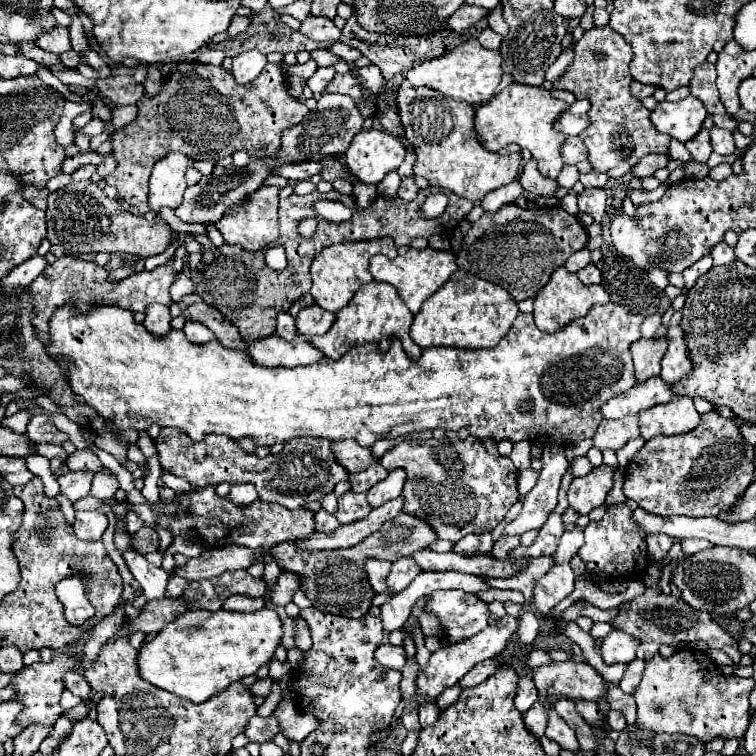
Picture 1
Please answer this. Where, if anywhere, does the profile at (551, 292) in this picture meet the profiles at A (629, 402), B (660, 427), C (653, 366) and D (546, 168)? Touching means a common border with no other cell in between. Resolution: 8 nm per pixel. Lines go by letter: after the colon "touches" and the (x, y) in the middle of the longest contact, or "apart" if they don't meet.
A: apart
B: apart
C: apart
D: apart

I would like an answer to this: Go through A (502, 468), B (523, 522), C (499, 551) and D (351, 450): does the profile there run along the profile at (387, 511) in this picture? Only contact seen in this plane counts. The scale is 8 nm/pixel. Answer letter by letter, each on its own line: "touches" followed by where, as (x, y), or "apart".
A: touches (402, 503)
B: apart
C: apart
D: apart

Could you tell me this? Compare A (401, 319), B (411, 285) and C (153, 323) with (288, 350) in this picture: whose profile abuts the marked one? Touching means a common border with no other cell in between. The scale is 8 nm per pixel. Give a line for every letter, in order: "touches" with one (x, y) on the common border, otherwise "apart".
A: touches (314, 346)
B: apart
C: apart

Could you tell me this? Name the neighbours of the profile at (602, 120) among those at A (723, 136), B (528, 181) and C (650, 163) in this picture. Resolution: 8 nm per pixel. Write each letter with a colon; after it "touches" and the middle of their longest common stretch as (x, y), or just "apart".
A: apart
B: apart
C: touches (646, 155)

